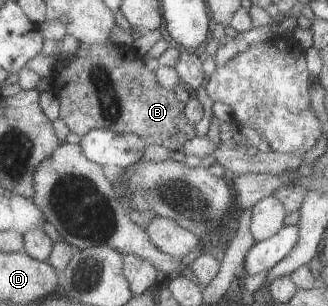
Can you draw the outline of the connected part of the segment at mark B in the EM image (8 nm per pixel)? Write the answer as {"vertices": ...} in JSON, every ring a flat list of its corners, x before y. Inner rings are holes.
{"vertices":[[110,42,79,46,76,58,59,69,53,77,54,93,60,100,59,117,66,121,69,129,79,136,87,135,92,129,105,128,119,133,140,135,147,145,162,145,170,150,180,151,197,136,196,124,186,114,186,103,179,101,175,91,160,84,156,72,145,65,145,57,133,46]]}

